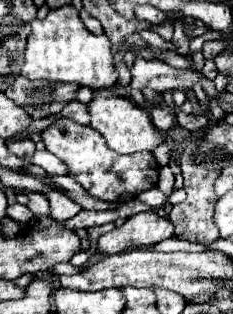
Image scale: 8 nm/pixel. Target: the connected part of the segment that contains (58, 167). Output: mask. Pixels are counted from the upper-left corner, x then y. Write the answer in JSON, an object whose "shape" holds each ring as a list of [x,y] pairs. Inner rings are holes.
{"shape":[[[47,150],[36,151],[31,162],[44,169],[49,175],[63,176],[69,174],[68,167]]]}

